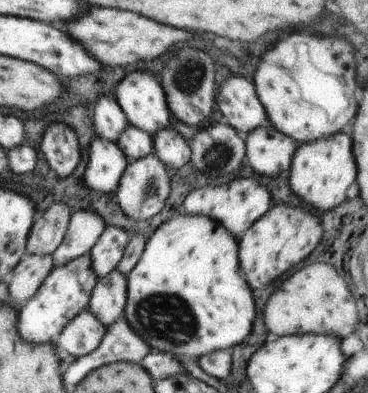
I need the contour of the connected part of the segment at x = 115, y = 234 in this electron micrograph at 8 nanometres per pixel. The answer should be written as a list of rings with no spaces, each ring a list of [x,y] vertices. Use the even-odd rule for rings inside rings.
[[[107,226],[89,254],[98,278],[105,278],[116,270],[130,238],[130,234],[122,227]]]

